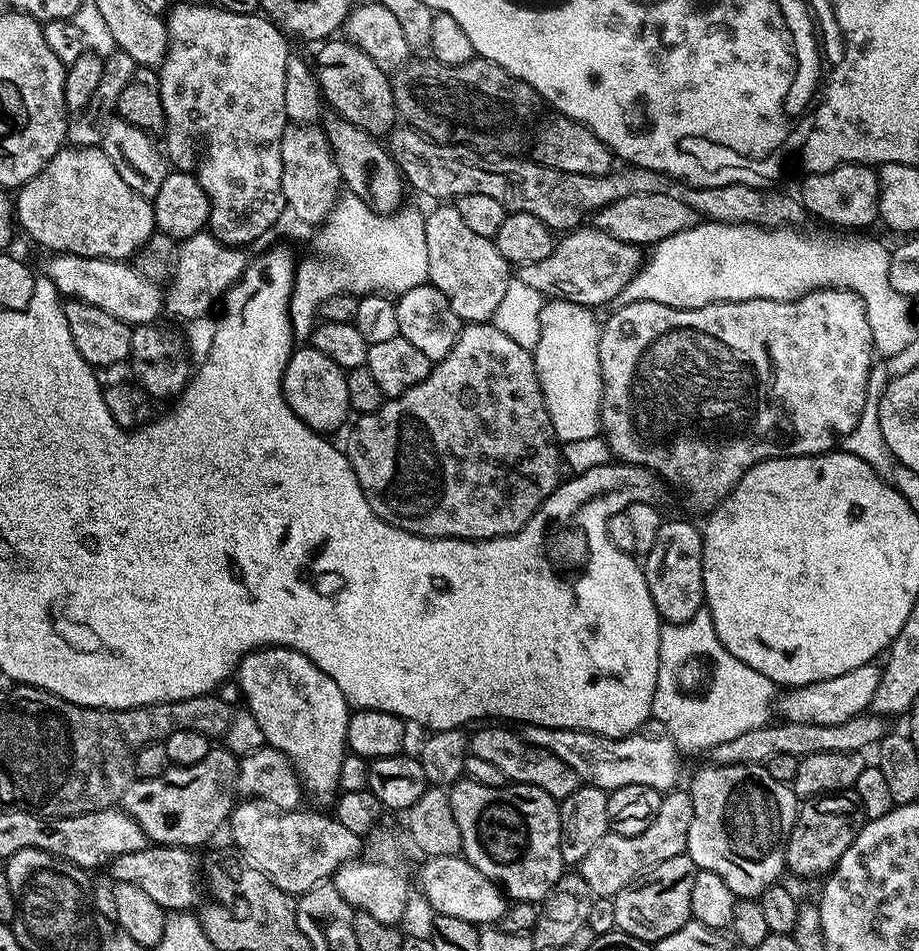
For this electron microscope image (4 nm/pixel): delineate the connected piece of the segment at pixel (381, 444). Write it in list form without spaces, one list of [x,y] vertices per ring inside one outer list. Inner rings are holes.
[[[491,322],[465,323],[460,329],[460,337],[454,350],[450,350],[450,354],[446,354],[444,360],[433,363],[432,373],[427,378],[400,396],[385,399],[380,409],[376,412],[363,413],[357,420],[360,421],[353,426],[352,433],[348,436],[346,455],[362,486],[366,502],[370,502],[374,514],[378,514],[380,520],[385,520],[387,524],[412,532],[416,536],[449,540],[497,540],[499,536],[512,536],[526,527],[532,515],[542,506],[542,502],[546,502],[549,494],[562,482],[562,475],[560,476],[562,448],[557,441],[548,406],[544,401],[533,353],[527,348],[518,346],[518,342],[506,338],[506,334],[502,334],[502,330],[495,328]]]

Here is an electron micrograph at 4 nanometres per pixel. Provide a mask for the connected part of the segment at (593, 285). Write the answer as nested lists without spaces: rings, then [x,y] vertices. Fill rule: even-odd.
[[[581,226],[569,231],[565,236],[568,237],[557,243],[555,250],[550,254],[550,258],[542,258],[542,262],[519,265],[519,280],[526,282],[526,286],[538,290],[546,298],[569,300],[593,310],[599,309],[599,304],[608,304],[611,300],[616,299],[616,301],[619,301],[623,297],[628,283],[636,277],[640,270],[642,263],[641,249],[635,244],[627,244],[610,234],[606,234],[602,229],[595,226]]]

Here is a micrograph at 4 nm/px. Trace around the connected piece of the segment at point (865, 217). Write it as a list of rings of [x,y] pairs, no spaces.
[[[840,164],[828,172],[814,172],[803,177],[804,196],[802,203],[809,213],[814,212],[824,220],[834,224],[842,224],[843,229],[864,228],[867,224],[877,223],[880,220],[880,190],[881,182],[875,167],[867,164]]]

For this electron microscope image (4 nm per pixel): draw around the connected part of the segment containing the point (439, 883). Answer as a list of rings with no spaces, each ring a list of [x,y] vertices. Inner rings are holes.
[[[463,855],[458,856],[430,856],[423,861],[420,868],[420,888],[424,891],[424,900],[433,909],[433,913],[450,918],[462,918],[466,922],[477,926],[492,926],[503,921],[504,913],[508,911],[510,904],[497,884],[492,884],[482,870],[478,870]]]

